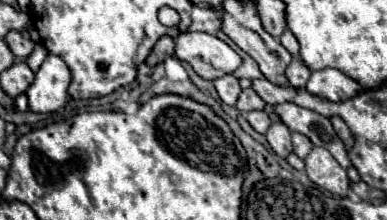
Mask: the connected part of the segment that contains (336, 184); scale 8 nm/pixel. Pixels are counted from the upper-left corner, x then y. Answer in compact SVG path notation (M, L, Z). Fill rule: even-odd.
M314 147L304 161L306 161L306 173L310 181L330 191L332 195L338 195L338 197L346 195L346 191L350 189L350 179L328 149Z

